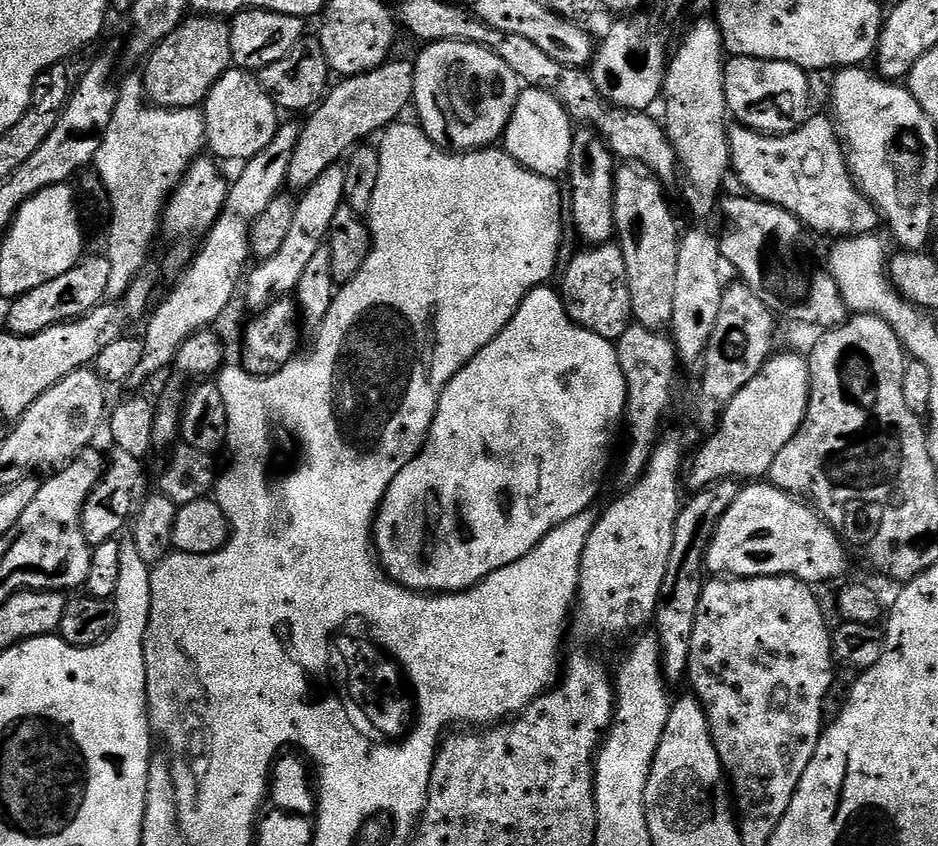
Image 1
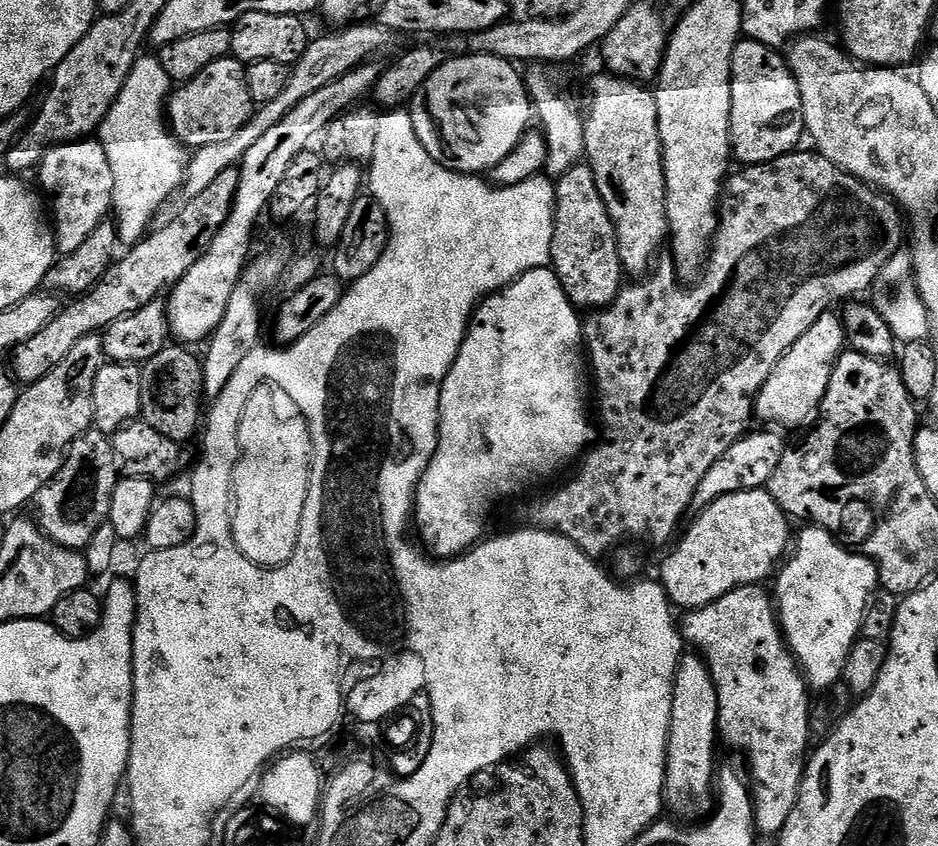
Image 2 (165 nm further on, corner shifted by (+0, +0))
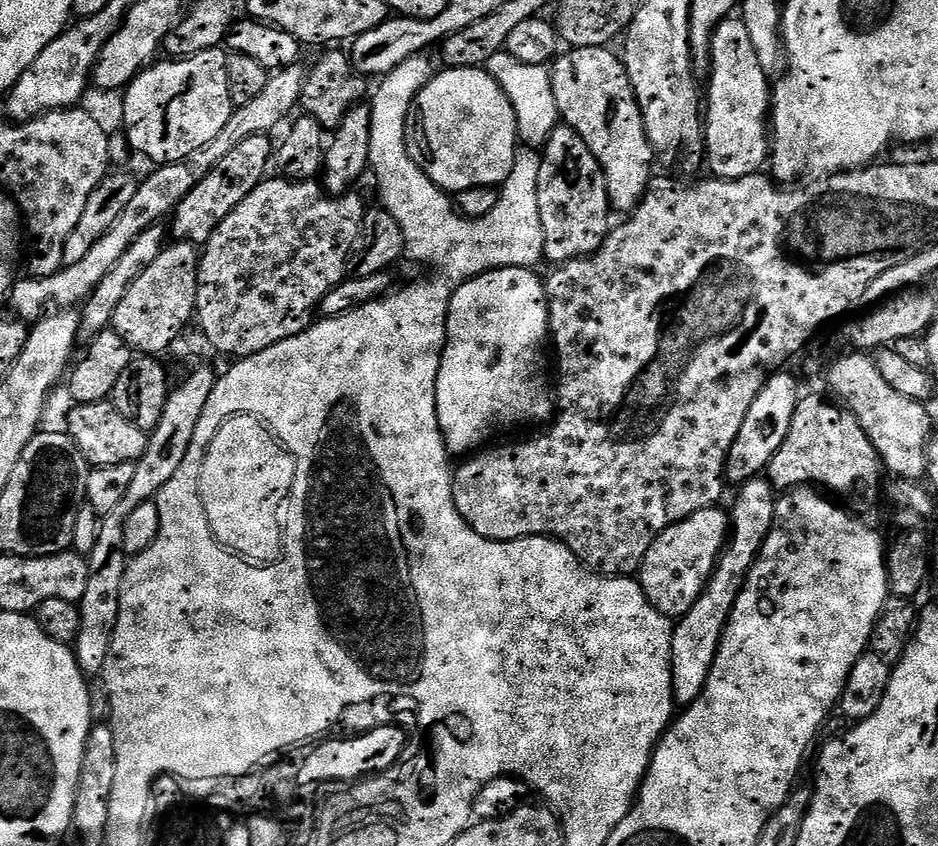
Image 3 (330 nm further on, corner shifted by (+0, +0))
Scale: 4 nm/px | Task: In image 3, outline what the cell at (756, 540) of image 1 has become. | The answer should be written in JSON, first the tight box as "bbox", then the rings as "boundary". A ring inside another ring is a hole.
{"bbox":[638,506,730,616],"boundary":[[[717,506],[698,510],[698,514],[690,514],[690,518],[661,532],[650,550],[646,550],[638,579],[648,601],[664,616],[685,616],[707,587],[730,536],[730,516],[722,509]]]}

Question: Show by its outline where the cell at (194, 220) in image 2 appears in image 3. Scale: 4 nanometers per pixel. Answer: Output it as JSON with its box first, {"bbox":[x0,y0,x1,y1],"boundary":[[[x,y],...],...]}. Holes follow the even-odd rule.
{"bbox":[170,134,274,246],"boundary":[[[254,134],[246,138],[246,142],[234,146],[234,150],[230,150],[230,154],[226,154],[226,158],[222,158],[222,162],[218,162],[218,166],[214,166],[214,170],[210,170],[210,174],[206,174],[206,178],[202,178],[190,194],[186,194],[186,198],[182,198],[170,220],[173,241],[191,242],[197,246],[208,243],[214,230],[222,226],[226,214],[230,214],[234,206],[238,206],[238,202],[242,202],[242,198],[246,198],[246,194],[250,194],[250,190],[258,187],[269,175],[268,163],[271,165],[274,160],[272,138],[268,134]]]}

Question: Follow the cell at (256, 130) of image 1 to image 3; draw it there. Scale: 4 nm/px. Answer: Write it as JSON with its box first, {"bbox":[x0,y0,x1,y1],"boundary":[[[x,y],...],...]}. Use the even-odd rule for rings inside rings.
{"bbox":[123,47,234,166],"boundary":[[[223,47],[211,48],[202,54],[194,54],[183,58],[168,58],[165,59],[165,64],[161,62],[153,63],[151,66],[144,69],[132,79],[132,83],[128,85],[124,92],[125,98],[125,120],[123,131],[126,133],[127,141],[133,153],[141,152],[148,160],[153,160],[153,165],[159,166],[162,164],[173,164],[179,160],[185,160],[186,157],[194,150],[202,150],[202,146],[206,146],[206,142],[210,142],[222,130],[222,126],[226,126],[226,122],[230,122],[230,114],[234,107],[234,89],[228,80],[228,57],[229,53]]]}

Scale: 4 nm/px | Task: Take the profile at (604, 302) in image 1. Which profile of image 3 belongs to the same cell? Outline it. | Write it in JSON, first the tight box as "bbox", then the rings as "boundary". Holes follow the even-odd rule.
{"bbox":[538,127,610,266],"boundary":[[[557,127],[543,146],[538,184],[545,257],[559,266],[599,251],[610,231],[608,182],[604,177],[604,167],[574,129]]]}

